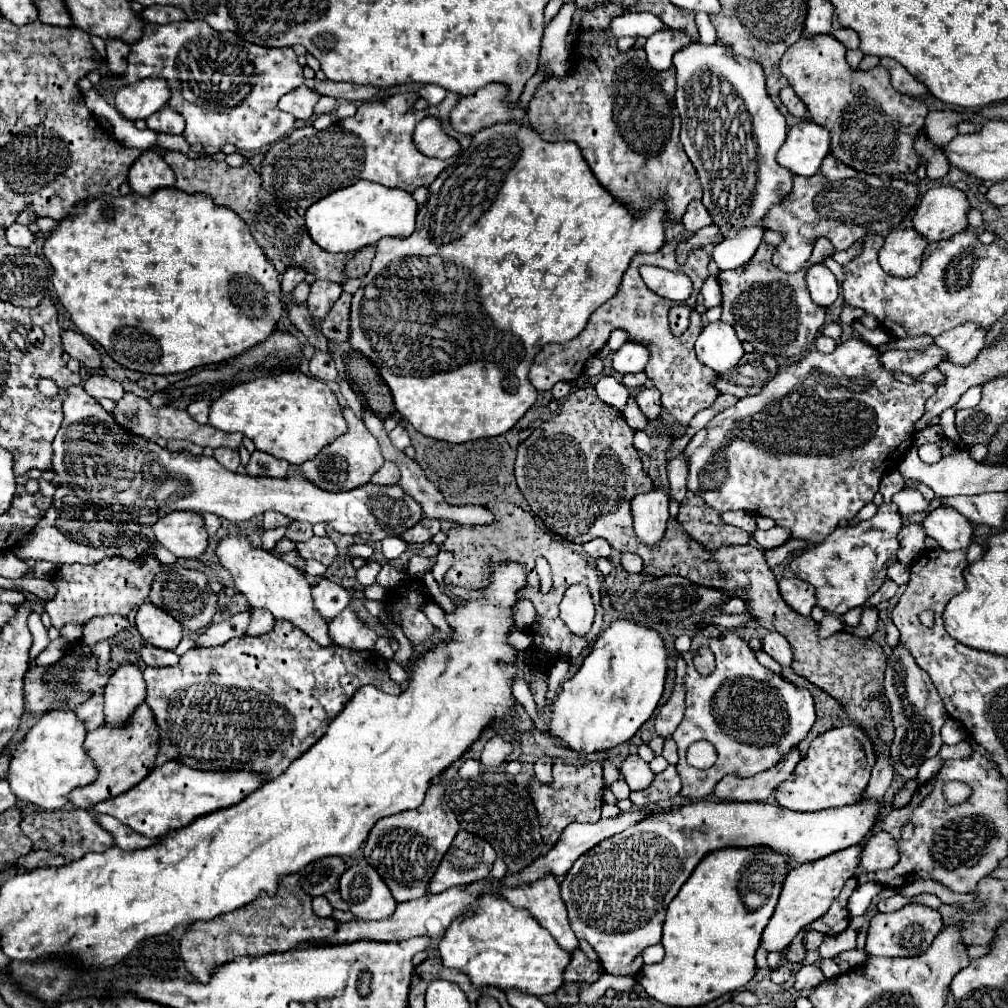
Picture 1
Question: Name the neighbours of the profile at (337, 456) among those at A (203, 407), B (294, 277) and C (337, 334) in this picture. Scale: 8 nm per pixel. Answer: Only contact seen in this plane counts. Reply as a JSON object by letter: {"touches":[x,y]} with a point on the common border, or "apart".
{"A":"apart","B":"apart","C":"apart"}

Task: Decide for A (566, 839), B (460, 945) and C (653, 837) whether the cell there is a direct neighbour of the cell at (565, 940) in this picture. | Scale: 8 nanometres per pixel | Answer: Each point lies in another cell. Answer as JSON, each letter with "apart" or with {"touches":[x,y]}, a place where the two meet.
{"A":{"touches":[533,881]},"B":{"touches":[537,920]},"C":{"touches":[567,911]}}

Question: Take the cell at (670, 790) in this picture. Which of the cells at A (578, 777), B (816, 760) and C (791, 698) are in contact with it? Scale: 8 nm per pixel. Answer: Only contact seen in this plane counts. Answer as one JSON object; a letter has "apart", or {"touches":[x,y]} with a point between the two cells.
{"A":"apart","B":"apart","C":{"touches":[679,778]}}

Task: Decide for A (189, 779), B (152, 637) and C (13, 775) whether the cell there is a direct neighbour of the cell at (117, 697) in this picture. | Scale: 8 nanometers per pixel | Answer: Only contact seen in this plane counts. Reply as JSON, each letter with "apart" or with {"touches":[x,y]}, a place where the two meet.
{"A":"apart","B":"apart","C":"apart"}

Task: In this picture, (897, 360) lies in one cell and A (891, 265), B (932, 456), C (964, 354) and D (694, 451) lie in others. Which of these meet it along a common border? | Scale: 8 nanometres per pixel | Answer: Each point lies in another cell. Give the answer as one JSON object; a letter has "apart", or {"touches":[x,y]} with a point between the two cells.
{"A":"apart","B":"apart","C":{"touches":[942,349]},"D":{"touches":[883,365]}}

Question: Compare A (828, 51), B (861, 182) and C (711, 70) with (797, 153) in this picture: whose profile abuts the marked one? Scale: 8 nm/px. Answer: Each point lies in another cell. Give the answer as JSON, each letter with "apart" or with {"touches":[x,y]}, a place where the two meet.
{"A":{"touches":[822,127]},"B":{"touches":[813,173]},"C":{"touches":[776,155]}}

